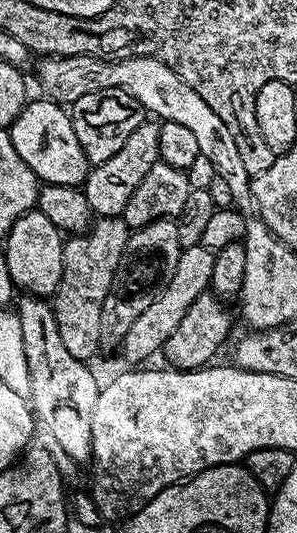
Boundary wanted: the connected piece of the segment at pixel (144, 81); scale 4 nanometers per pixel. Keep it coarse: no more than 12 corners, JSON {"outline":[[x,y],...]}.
{"outline":[[149,55],[37,60],[54,102],[124,89],[159,120],[184,125],[235,200],[252,177],[220,116]]}

